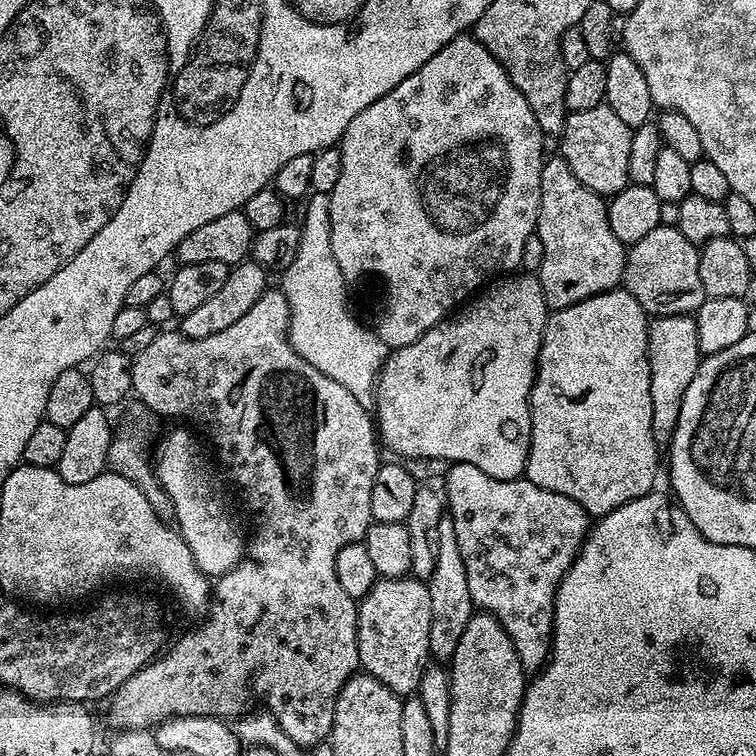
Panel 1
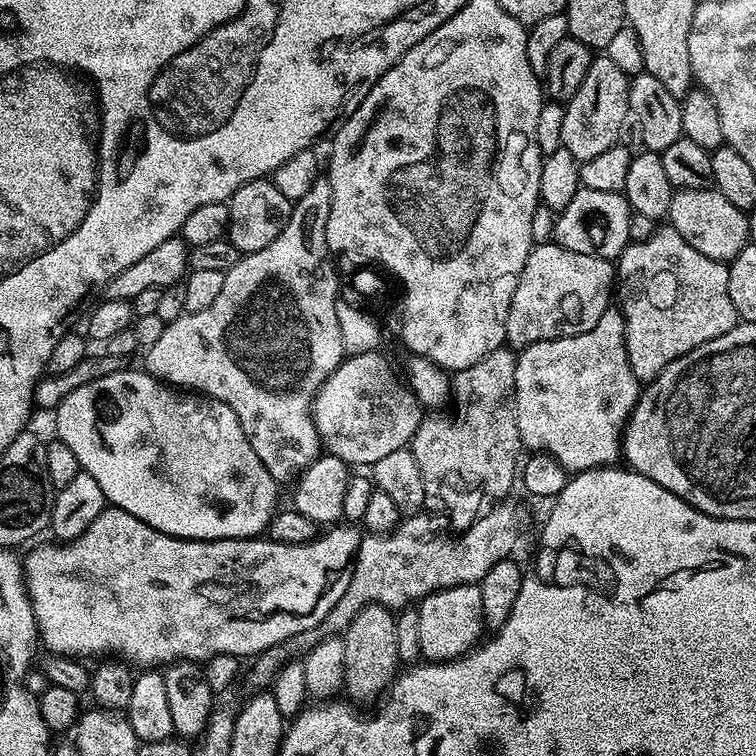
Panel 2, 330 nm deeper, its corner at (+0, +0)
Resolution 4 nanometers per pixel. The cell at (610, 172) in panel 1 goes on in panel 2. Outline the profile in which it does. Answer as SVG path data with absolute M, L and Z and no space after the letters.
M607 54L595 57L586 70L586 78L582 78L582 86L578 86L578 94L568 101L562 118L562 146L574 154L581 162L610 150L621 139L620 131L630 120L628 111L629 76L618 70L615 62L610 62Z

